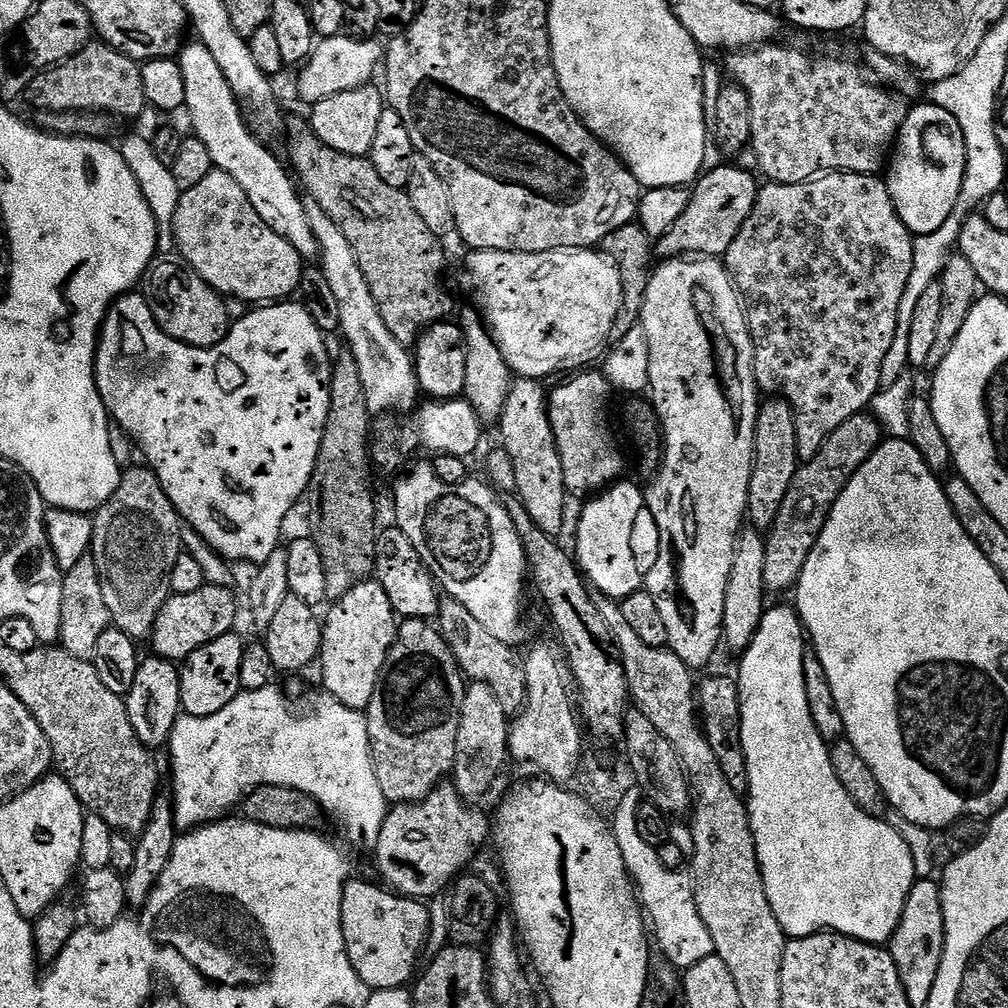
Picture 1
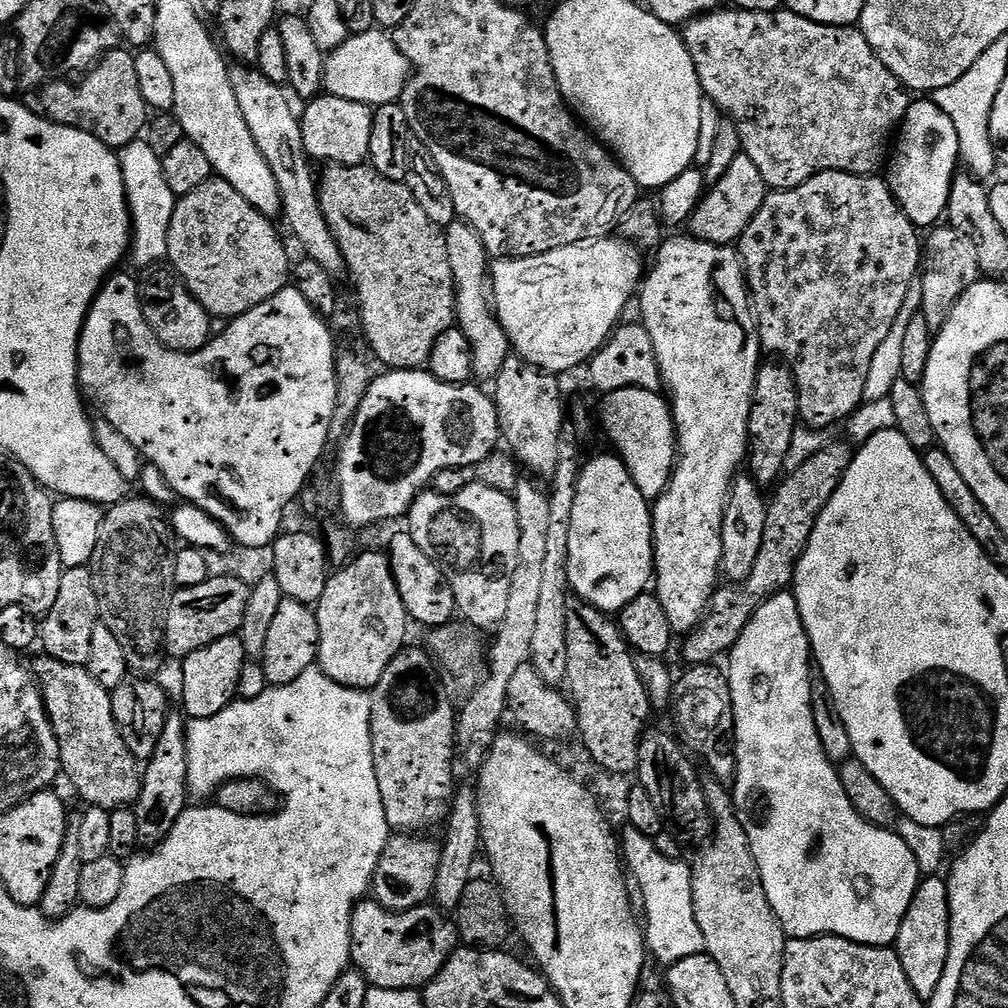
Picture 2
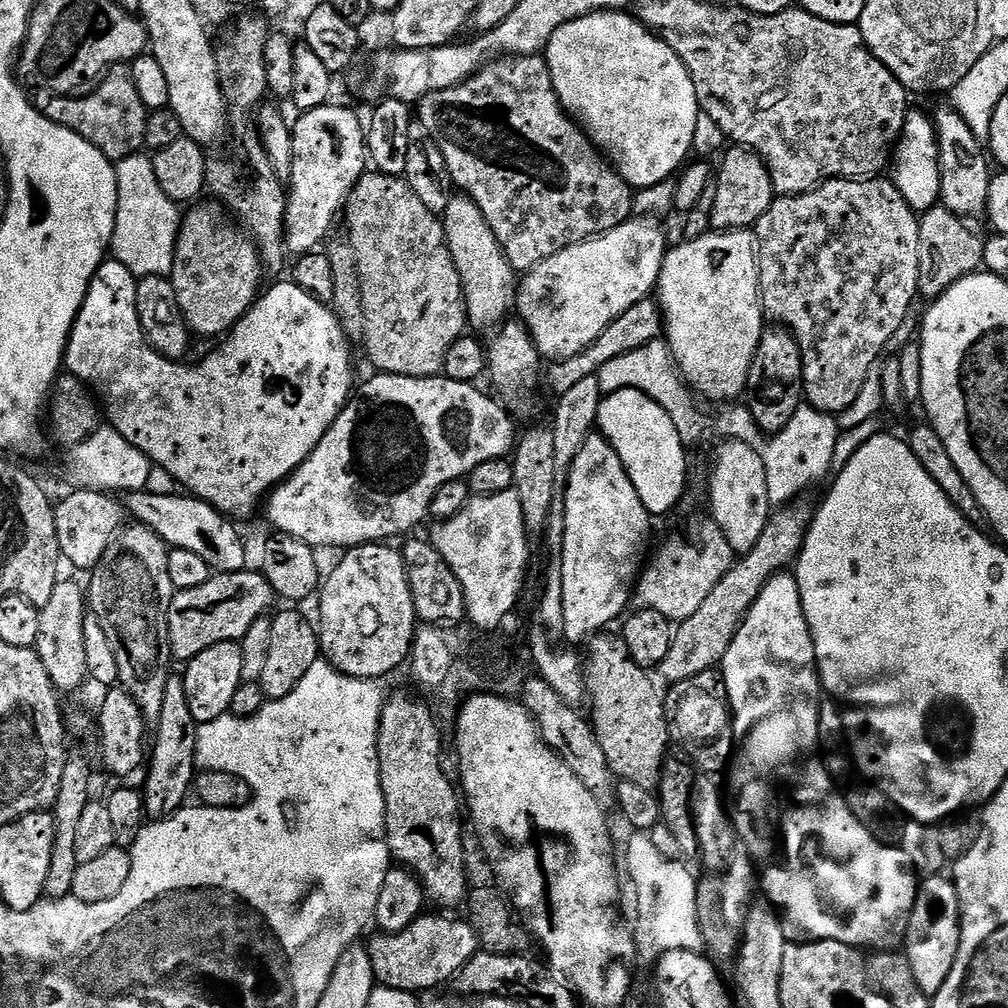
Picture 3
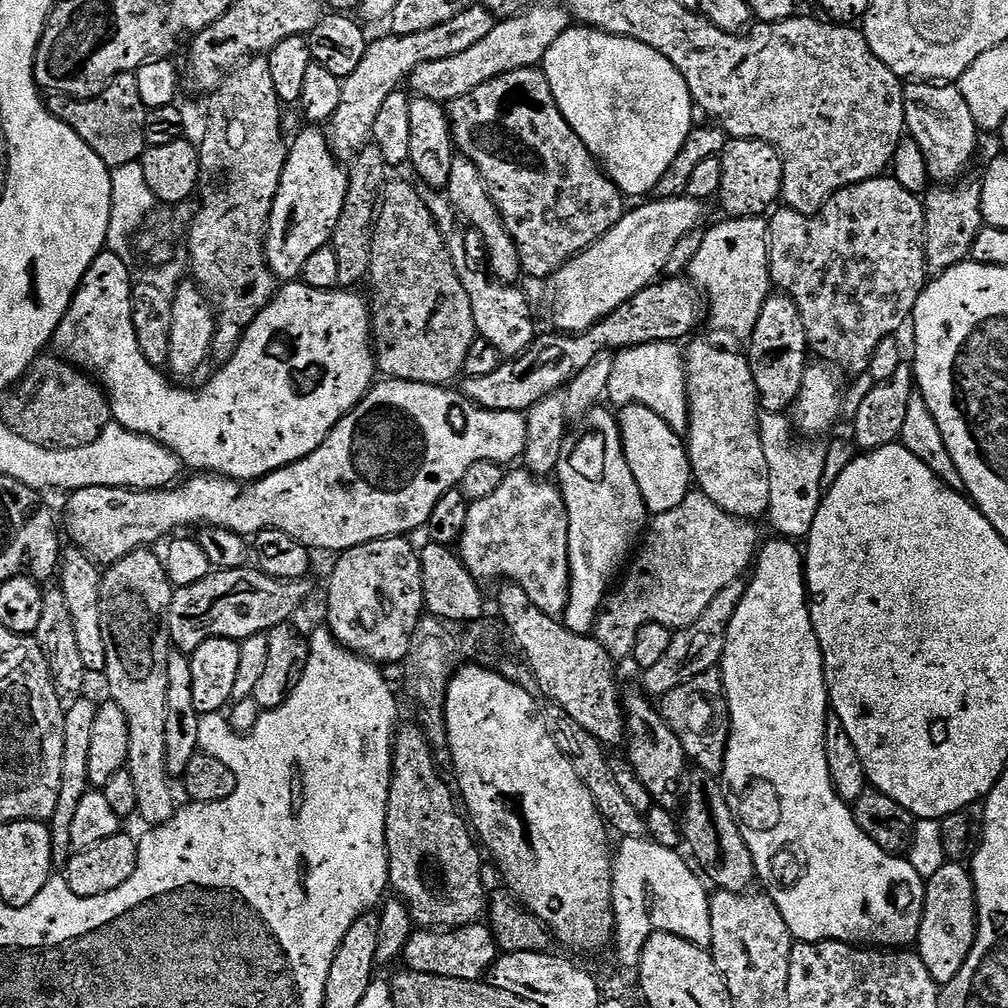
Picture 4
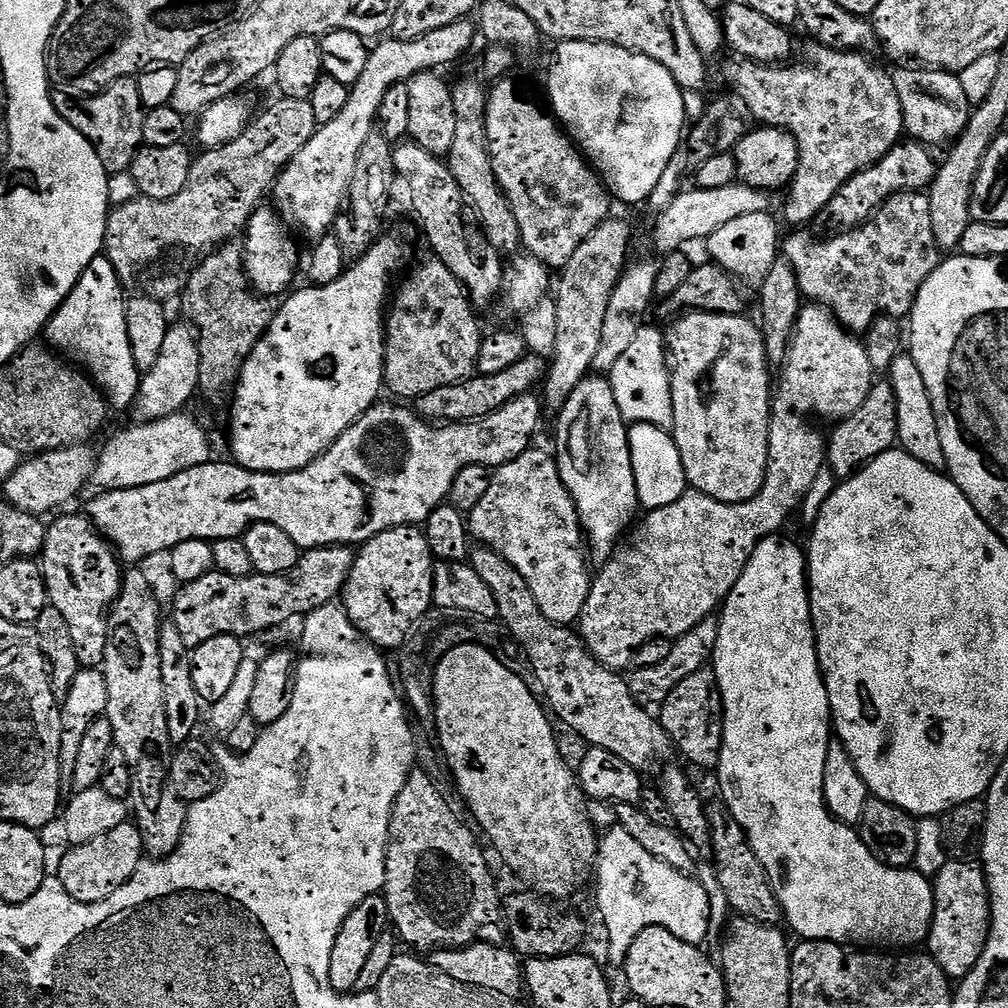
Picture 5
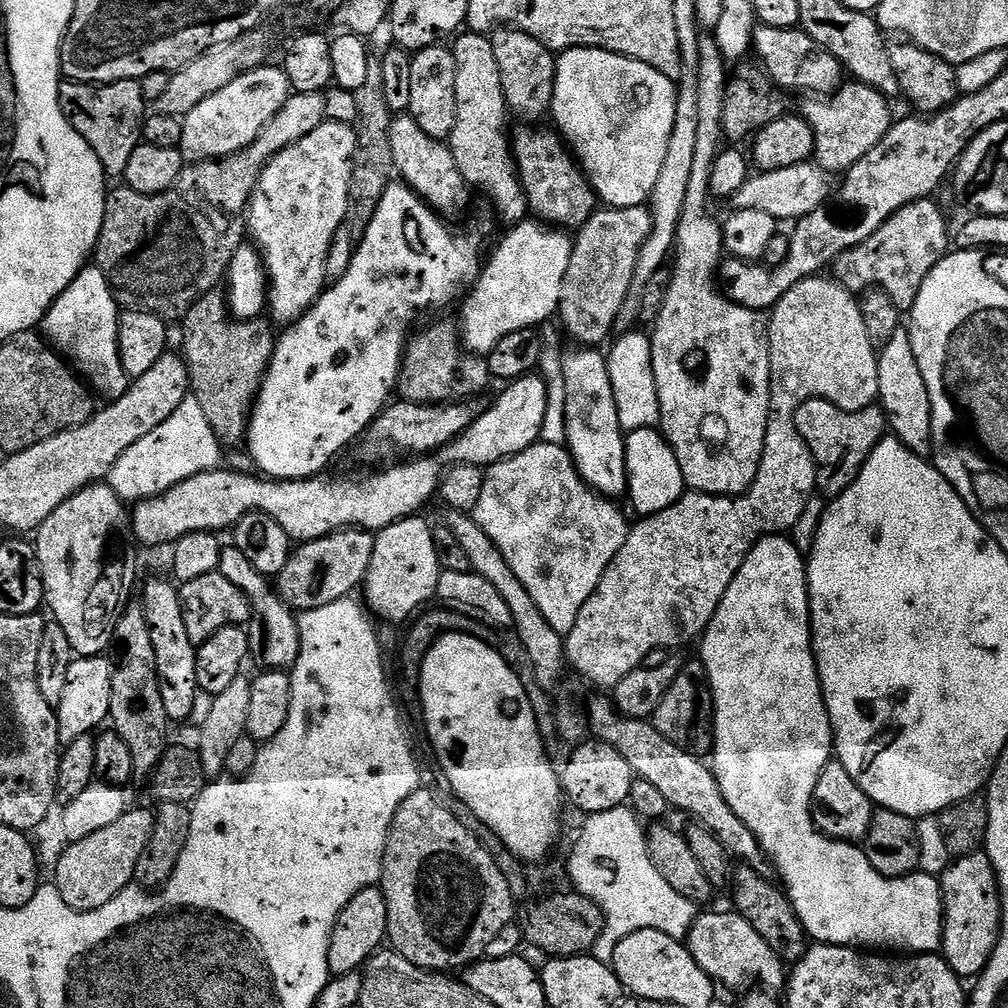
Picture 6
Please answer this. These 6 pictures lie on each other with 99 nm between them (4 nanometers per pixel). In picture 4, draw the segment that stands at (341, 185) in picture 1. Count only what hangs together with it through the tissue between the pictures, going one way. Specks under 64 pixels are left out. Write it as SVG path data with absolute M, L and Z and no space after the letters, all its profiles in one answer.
M394 180L385 183L382 203L376 213L367 278L367 283L372 284L370 319L376 367L389 380L448 386L456 375L463 373L466 354L477 338L474 310L470 310L470 298L462 286L462 278L458 278L458 270L454 270L450 250L426 206L421 189L415 183Z

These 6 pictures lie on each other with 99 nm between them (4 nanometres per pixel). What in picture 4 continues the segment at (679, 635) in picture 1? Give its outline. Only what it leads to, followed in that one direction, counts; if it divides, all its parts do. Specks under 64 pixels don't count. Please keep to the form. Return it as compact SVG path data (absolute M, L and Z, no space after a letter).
M755 216L724 218L721 224L708 228L698 254L688 266L687 275L706 293L706 316L709 321L712 319L713 329L729 332L737 338L751 336L758 323L758 314L762 314L762 306L773 287L768 267L768 220Z

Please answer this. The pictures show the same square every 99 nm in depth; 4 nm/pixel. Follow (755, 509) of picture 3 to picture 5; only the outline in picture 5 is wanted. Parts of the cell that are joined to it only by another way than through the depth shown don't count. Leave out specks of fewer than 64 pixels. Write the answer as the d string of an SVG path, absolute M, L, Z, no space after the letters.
M685 312L666 328L666 343L668 346L668 369L672 379L672 397L674 398L674 422L671 426L672 441L678 446L678 454L682 458L682 470L686 474L689 485L695 491L706 494L709 500L718 504L741 504L747 500L753 500L762 490L766 478L766 466L768 465L768 427L772 417L772 397L774 395L774 380L768 377L770 365L766 346L764 345L764 333L761 332L759 323L755 319L747 320L747 315L727 316L717 312Z

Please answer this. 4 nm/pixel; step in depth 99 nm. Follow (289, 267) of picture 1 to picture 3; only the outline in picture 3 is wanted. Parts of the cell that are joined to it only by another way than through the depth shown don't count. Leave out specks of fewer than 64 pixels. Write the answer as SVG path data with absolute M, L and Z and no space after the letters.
M197 203L183 213L170 279L189 329L197 337L220 338L231 332L256 303L266 269L255 240L233 223L224 205L204 203Z

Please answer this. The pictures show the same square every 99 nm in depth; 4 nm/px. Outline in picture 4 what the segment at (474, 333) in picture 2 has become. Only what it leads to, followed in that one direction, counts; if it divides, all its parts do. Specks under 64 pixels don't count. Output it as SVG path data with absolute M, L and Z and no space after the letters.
M463 154L453 155L446 195L452 205L456 207L461 220L469 228L476 228L478 234L482 234L482 242L488 252L488 267L492 269L493 274L499 280L506 281L507 284L516 284L522 276L518 246L514 242L514 238L510 238L506 226L502 222L502 214L496 203L493 202L478 166L474 166L474 162L470 162Z

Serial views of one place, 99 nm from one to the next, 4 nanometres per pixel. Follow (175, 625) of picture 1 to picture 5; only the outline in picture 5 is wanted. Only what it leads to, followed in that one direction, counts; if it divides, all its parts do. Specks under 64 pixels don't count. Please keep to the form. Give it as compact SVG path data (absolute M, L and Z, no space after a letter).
M333 544L330 548L307 549L300 557L300 567L287 576L234 577L213 570L179 589L170 620L178 626L182 639L191 649L219 636L247 638L255 632L268 632L295 616L303 618L333 603L343 593L355 561L356 552L351 547Z

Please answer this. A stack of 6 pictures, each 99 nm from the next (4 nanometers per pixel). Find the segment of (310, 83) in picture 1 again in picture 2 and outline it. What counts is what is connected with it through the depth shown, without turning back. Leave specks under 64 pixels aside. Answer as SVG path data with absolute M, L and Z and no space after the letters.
M373 30L349 35L342 46L327 53L324 62L324 92L334 98L362 102L369 106L394 104L408 84L410 65L387 31Z

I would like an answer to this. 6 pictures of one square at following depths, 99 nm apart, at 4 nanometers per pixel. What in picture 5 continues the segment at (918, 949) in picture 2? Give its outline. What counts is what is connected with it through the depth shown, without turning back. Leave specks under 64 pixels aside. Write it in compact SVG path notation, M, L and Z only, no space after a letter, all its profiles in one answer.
M949 859L946 866L936 877L932 885L934 894L934 914L932 929L926 941L927 955L948 975L949 981L964 980L974 966L978 966L978 958L982 958L982 950L986 950L988 931L992 925L992 898L988 894L988 879L984 877L983 867L967 860Z

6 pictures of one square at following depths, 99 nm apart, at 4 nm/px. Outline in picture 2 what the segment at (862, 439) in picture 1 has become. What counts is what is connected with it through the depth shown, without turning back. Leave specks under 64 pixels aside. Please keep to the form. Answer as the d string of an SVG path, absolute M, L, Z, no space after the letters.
M828 442L775 485L776 497L771 497L768 506L766 530L762 533L762 550L758 550L754 570L750 570L750 578L744 580L739 590L720 586L712 593L712 600L700 621L700 627L685 639L688 640L684 644L685 665L711 664L719 661L720 655L723 657L731 653L738 638L742 638L742 630L746 630L750 618L761 605L777 593L792 588L792 580L796 577L796 563L800 561L810 542L816 519L820 517L822 510L826 510L826 502L834 498L834 490L838 490L840 480L852 461L853 449L847 443L844 444Z

